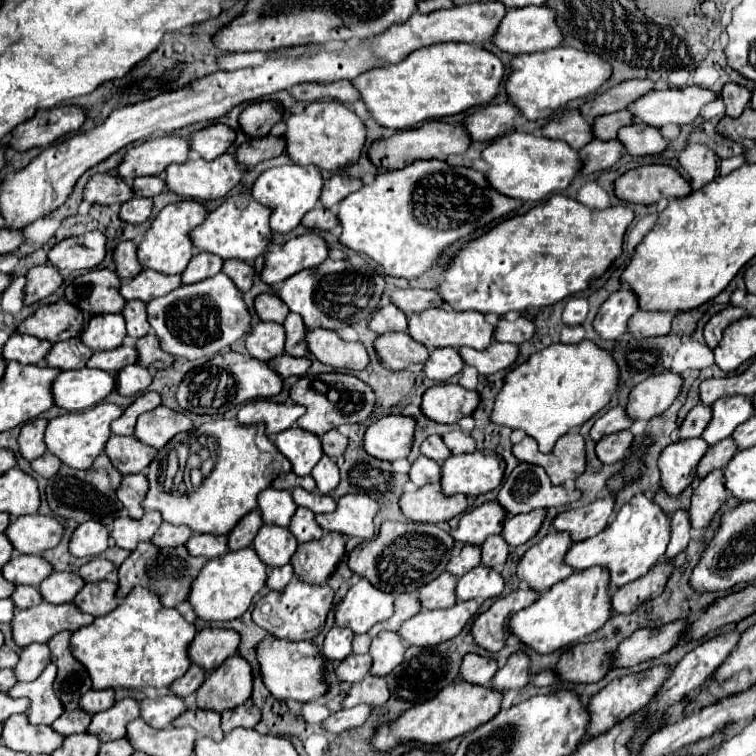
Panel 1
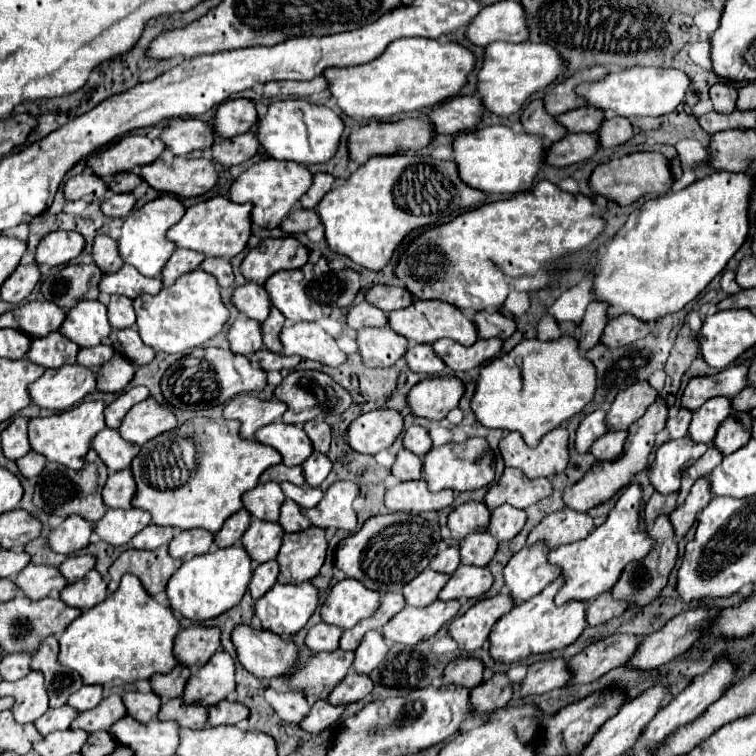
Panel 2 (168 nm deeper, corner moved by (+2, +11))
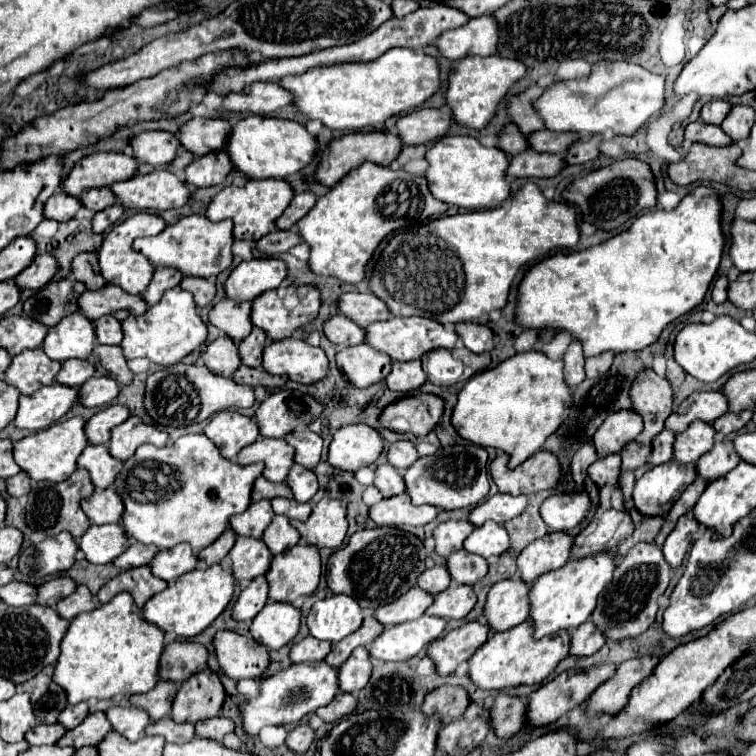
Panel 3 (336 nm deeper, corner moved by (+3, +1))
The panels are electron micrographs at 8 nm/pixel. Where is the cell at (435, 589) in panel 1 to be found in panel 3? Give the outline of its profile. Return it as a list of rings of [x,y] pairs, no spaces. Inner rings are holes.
[[[414,586],[412,590],[402,594],[396,602],[390,602],[388,606],[376,608],[374,616],[382,626],[394,626],[394,624],[400,624],[400,622],[416,620],[424,614],[424,610],[432,604],[432,600],[434,598],[428,592]]]

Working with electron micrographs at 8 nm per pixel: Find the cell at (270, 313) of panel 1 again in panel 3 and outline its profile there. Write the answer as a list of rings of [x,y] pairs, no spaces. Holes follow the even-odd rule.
[[[224,298],[218,304],[214,304],[214,308],[208,312],[208,320],[228,338],[240,342],[252,330],[250,308],[250,302],[234,302],[230,298]]]

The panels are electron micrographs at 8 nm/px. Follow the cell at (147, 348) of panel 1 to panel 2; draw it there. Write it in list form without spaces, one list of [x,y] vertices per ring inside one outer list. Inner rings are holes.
[[[125,328],[125,330],[113,330],[109,336],[117,346],[119,352],[129,358],[133,364],[149,364],[155,358],[153,348],[149,348],[147,344],[143,344],[139,332],[135,328]]]

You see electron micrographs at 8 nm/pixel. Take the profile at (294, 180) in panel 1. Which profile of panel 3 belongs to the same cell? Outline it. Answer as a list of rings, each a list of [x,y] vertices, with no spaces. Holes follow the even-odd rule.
[[[250,180],[244,188],[236,188],[236,186],[228,186],[224,190],[220,190],[208,210],[206,210],[206,218],[210,218],[212,222],[220,222],[220,220],[232,220],[234,228],[232,228],[232,236],[234,240],[252,240],[256,242],[258,238],[262,238],[264,234],[272,232],[276,226],[276,218],[286,210],[286,206],[292,200],[292,188],[284,182],[284,180]]]

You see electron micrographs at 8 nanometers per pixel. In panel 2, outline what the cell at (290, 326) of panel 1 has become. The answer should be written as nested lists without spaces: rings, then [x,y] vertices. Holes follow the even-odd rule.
[[[271,308],[269,318],[261,324],[261,328],[263,328],[263,344],[271,352],[281,352],[279,334],[281,334],[283,324],[285,324],[285,316],[281,316],[281,312],[277,312],[277,308]]]

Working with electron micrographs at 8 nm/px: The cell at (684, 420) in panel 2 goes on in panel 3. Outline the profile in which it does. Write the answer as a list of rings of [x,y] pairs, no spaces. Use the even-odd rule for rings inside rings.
[[[662,430],[654,440],[652,440],[652,454],[648,458],[648,464],[658,466],[668,460],[672,460],[672,442],[674,442],[674,432]]]

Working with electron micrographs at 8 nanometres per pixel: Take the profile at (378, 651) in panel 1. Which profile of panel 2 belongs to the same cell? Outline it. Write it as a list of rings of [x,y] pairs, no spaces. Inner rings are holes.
[[[371,630],[363,636],[359,648],[355,650],[355,670],[361,674],[369,674],[371,670],[375,670],[383,658],[387,656],[389,646],[385,644],[385,638],[381,636],[379,630]]]

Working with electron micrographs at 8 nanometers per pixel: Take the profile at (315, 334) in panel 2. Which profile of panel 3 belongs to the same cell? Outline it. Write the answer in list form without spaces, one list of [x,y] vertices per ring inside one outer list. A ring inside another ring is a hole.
[[[286,338],[270,342],[264,348],[262,370],[268,374],[288,376],[292,382],[314,384],[328,374],[328,360],[322,348],[308,346],[304,340]]]

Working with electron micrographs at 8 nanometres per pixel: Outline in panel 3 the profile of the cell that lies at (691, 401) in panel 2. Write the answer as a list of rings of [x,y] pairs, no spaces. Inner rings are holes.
[[[720,390],[694,392],[682,402],[680,416],[670,416],[664,426],[670,432],[680,432],[686,430],[694,420],[712,424],[716,418],[726,414],[726,410],[728,410],[728,402]]]

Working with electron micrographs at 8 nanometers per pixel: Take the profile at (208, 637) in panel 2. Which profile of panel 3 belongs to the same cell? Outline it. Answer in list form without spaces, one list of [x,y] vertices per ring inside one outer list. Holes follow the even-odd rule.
[[[170,642],[164,648],[164,654],[160,656],[160,670],[158,678],[168,682],[184,682],[198,670],[206,666],[208,650],[202,644],[196,642]]]

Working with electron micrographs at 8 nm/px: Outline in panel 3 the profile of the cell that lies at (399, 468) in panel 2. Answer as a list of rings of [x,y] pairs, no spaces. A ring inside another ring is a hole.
[[[382,464],[382,466],[376,468],[376,472],[374,472],[374,486],[380,490],[380,494],[384,498],[398,496],[406,488],[402,474],[396,468],[388,466],[388,464]]]

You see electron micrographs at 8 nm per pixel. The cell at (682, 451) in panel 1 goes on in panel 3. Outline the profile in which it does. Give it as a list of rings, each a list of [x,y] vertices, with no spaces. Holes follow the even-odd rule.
[[[674,460],[646,470],[634,486],[634,506],[642,516],[666,516],[670,506],[694,482],[694,464],[676,464]]]

